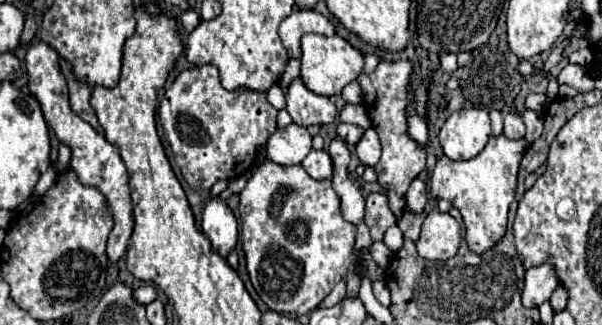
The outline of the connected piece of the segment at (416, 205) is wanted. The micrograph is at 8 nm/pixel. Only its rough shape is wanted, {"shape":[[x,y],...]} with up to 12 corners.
{"shape":[[415,178],[407,190],[407,210],[421,214],[427,204],[425,182]]}

